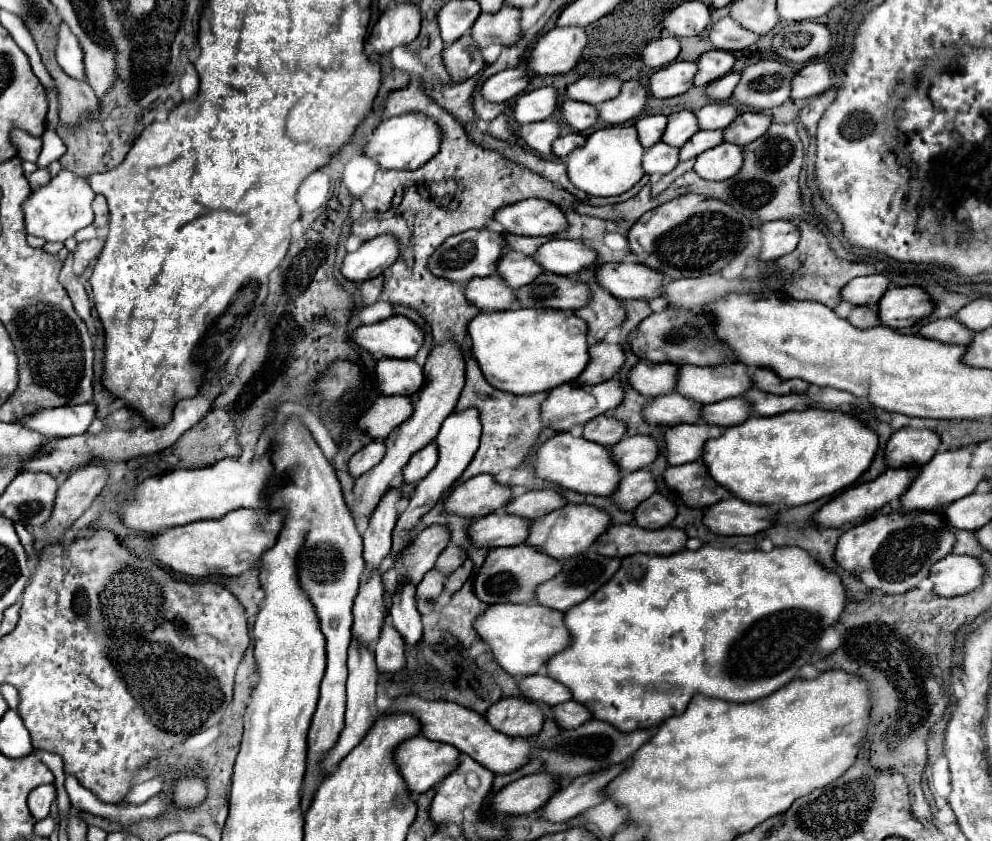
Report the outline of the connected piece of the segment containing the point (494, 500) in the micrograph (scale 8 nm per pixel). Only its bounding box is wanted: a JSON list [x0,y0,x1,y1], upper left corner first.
[446,475,512,519]

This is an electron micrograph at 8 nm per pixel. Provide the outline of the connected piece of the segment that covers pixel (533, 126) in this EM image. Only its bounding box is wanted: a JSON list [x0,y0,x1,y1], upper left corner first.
[520,119,562,155]

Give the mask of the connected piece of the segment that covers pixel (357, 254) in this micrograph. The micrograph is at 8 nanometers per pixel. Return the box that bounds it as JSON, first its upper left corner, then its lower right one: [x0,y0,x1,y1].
[342,235,400,281]

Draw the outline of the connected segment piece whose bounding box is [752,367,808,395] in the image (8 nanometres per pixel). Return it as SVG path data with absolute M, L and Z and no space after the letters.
M756 367L756 373L752 371L752 381L756 385L756 389L766 391L766 393L774 393L774 395L788 395L788 393L804 393L808 389L806 381L782 381L772 369L768 367Z

